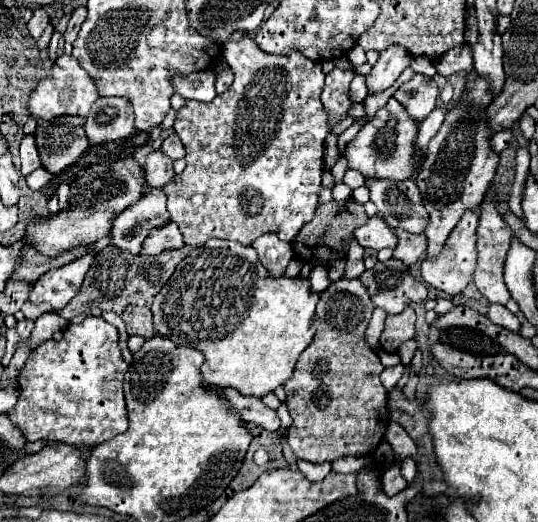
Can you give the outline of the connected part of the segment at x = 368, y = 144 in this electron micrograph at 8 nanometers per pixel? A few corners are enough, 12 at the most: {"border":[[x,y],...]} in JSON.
{"border":[[390,97],[344,147],[366,179],[410,179],[418,125]]}

